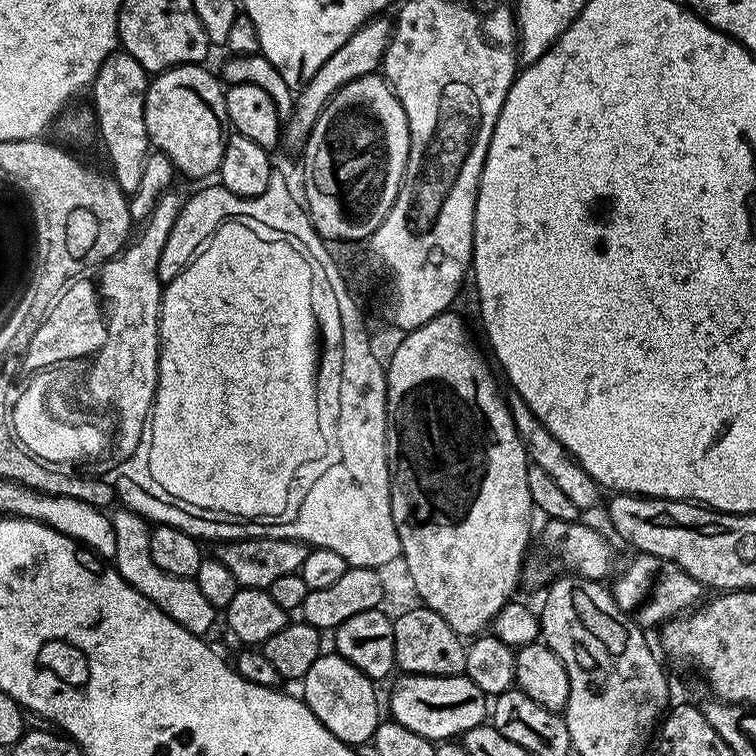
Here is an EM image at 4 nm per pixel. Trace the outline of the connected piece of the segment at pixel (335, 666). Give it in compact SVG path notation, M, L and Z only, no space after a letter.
M321 654L314 666L310 666L302 681L302 699L310 706L314 718L318 718L318 722L322 722L322 726L326 726L334 738L349 746L367 745L382 723L382 704L376 701L377 685L366 674L362 674L362 670L346 662L346 658L338 654L331 655Z

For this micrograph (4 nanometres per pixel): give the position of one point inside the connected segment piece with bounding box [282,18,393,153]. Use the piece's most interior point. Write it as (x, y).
(362, 54)

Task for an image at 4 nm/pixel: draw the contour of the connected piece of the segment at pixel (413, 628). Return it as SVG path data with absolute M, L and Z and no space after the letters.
M419 606L393 619L396 668L409 676L459 676L466 666L465 641L434 610Z

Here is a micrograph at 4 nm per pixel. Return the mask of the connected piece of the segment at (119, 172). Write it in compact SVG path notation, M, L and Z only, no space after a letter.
M117 50L112 52L106 58L106 62L102 62L102 66L98 70L98 74L92 80L90 85L90 93L92 92L92 105L90 105L91 111L94 113L94 124L98 129L98 136L100 132L100 140L104 143L104 148L108 151L108 164L110 169L110 175L116 180L118 186L126 193L131 194L138 190L138 186L141 185L143 168L146 166L147 158L150 153L150 141L148 139L148 131L146 130L146 94L148 93L148 85L150 83L150 74L145 68L138 62L138 58L134 58L129 52L123 50Z

